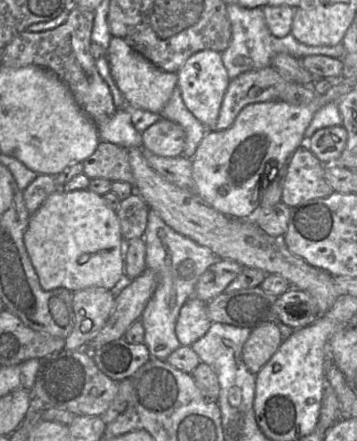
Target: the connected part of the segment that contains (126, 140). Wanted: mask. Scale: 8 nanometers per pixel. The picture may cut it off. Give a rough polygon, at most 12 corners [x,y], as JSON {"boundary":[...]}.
{"boundary":[[118,108],[98,125],[100,141],[142,147],[142,133]]}

